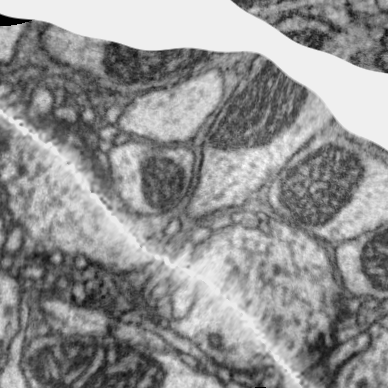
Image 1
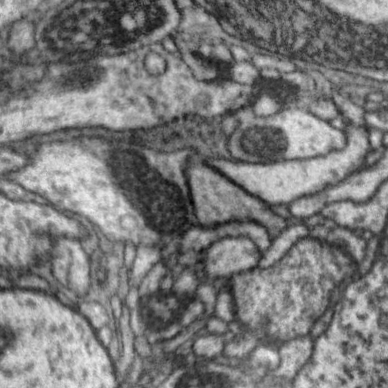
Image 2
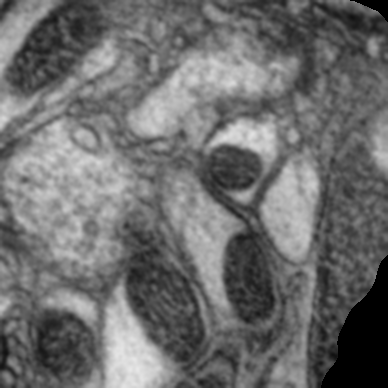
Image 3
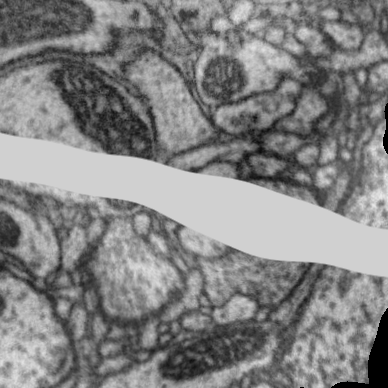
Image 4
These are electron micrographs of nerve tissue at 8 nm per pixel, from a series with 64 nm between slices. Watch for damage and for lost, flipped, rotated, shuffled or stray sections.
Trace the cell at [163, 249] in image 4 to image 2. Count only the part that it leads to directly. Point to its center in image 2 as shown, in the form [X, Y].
[187, 284]

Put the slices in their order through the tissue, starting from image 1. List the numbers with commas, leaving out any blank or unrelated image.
1, 3, 4, 2

